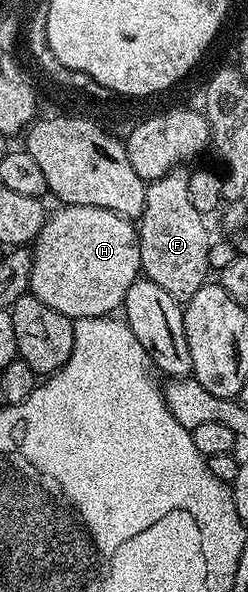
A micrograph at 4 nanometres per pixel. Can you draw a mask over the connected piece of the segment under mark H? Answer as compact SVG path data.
M90 205L57 208L45 218L30 247L30 294L73 321L119 312L126 289L141 274L137 224L110 209Z

